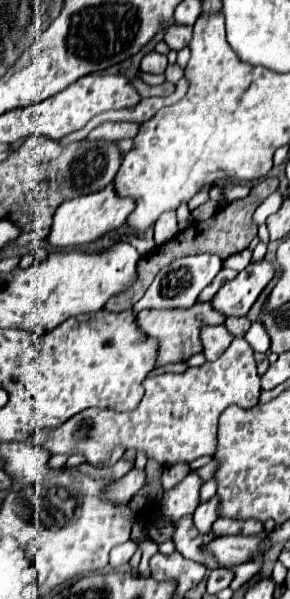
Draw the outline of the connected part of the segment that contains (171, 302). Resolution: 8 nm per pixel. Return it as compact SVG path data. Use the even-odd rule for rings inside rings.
M196 254L196 256L184 256L168 266L164 266L152 286L146 290L146 294L134 304L132 310L138 314L144 308L190 308L196 304L198 294L214 280L214 276L220 272L222 260L216 254Z

